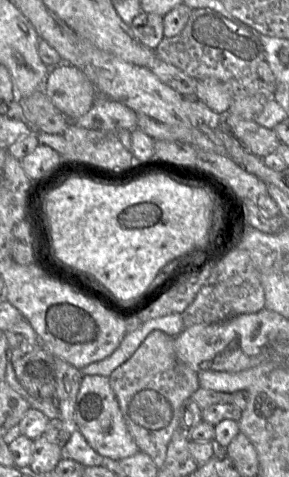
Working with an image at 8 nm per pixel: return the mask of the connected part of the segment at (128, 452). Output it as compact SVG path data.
M85 375L75 402L75 423L88 444L101 456L120 461L139 452L128 432L119 404L110 386L109 377Z

